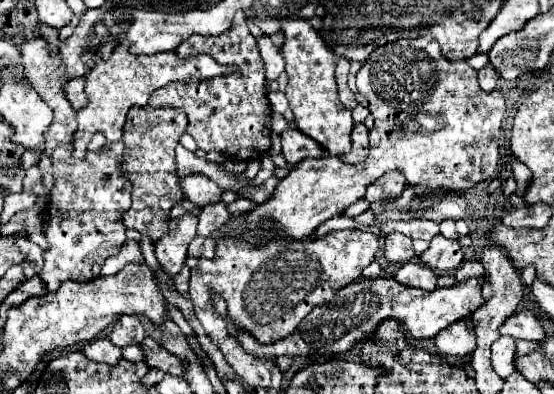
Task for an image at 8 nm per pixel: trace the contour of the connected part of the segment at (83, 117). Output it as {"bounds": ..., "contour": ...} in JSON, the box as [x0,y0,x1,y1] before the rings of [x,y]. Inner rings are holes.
{"bounds":[74,45,236,157],"contour":[[[118,45],[108,61],[96,61],[96,67],[86,75],[86,95],[88,103],[84,109],[78,111],[78,131],[74,135],[74,155],[84,157],[86,145],[96,133],[104,133],[108,141],[120,141],[122,139],[122,127],[126,121],[126,113],[136,103],[146,105],[148,97],[154,89],[160,89],[168,85],[170,81],[196,77],[196,79],[210,79],[216,75],[228,75],[236,69],[230,65],[218,65],[214,57],[196,55],[196,57],[176,57],[174,51],[164,51],[156,55],[124,55],[124,45]]]}

